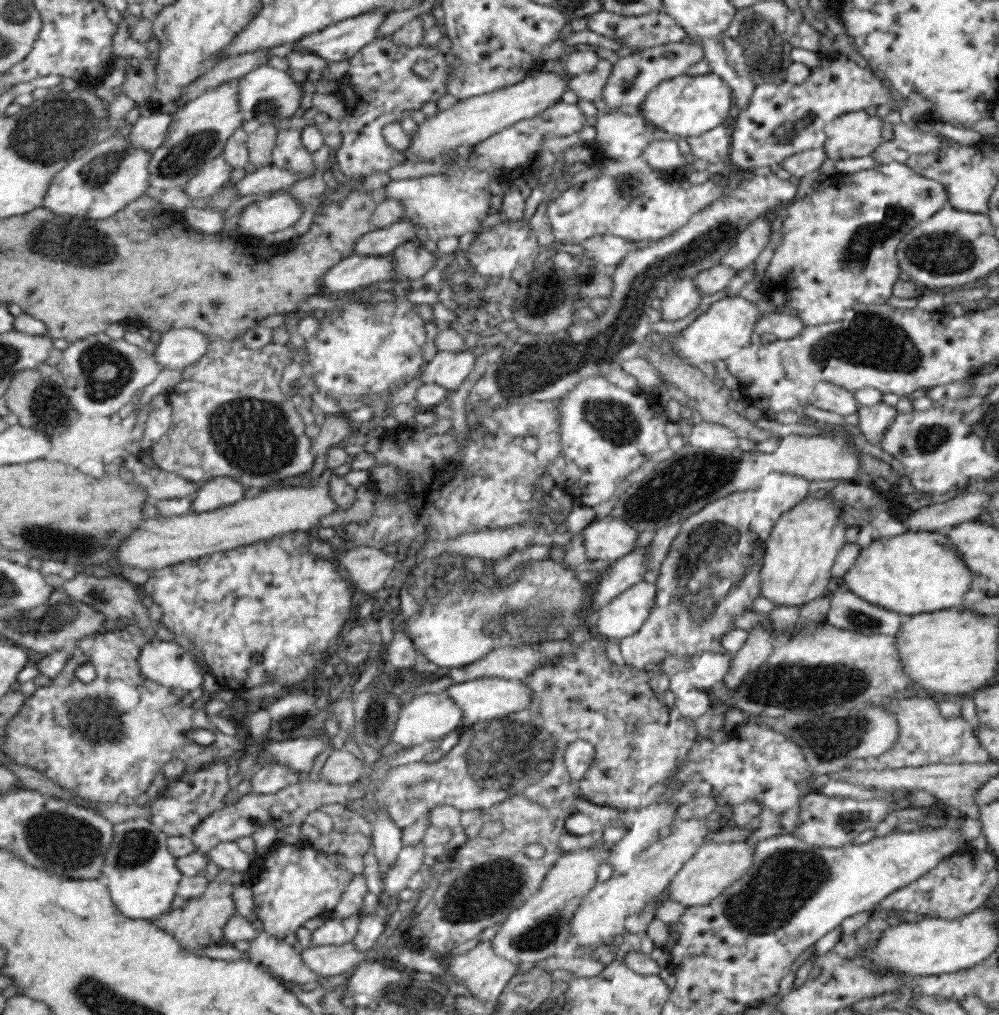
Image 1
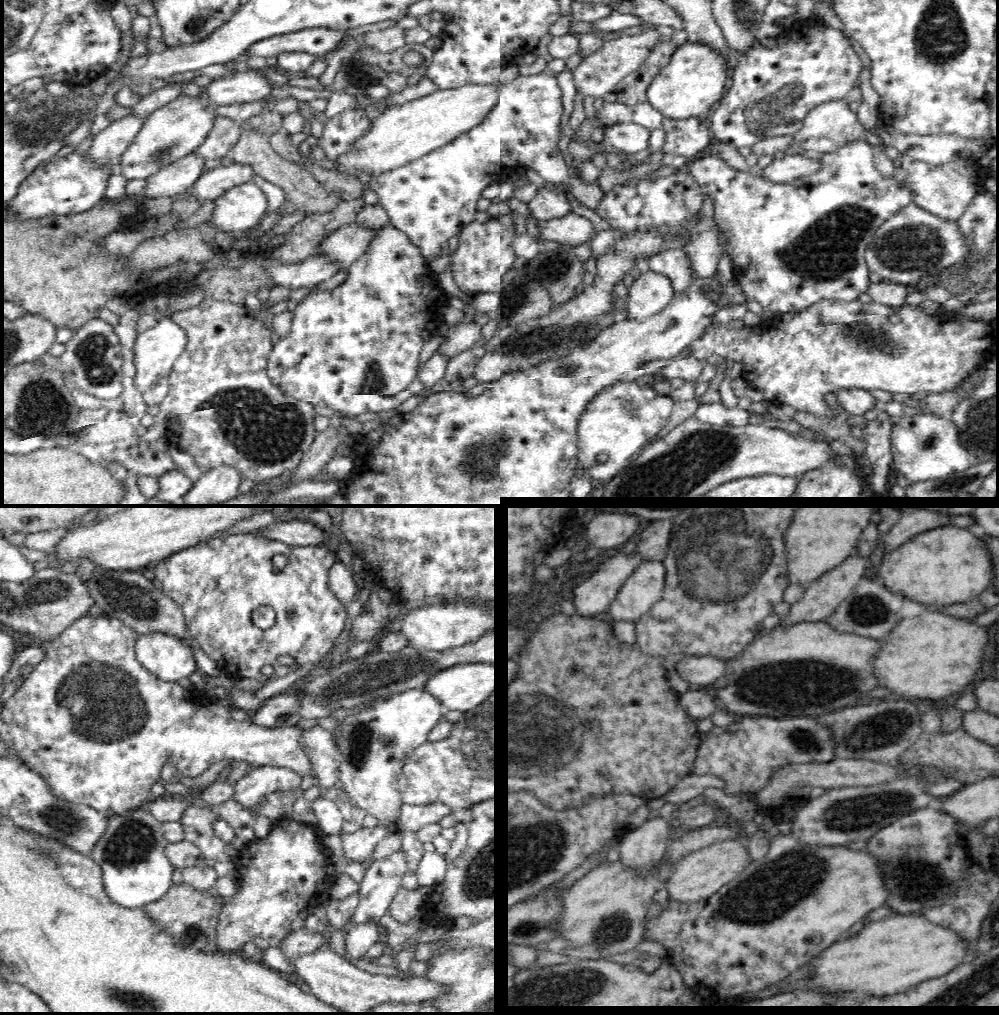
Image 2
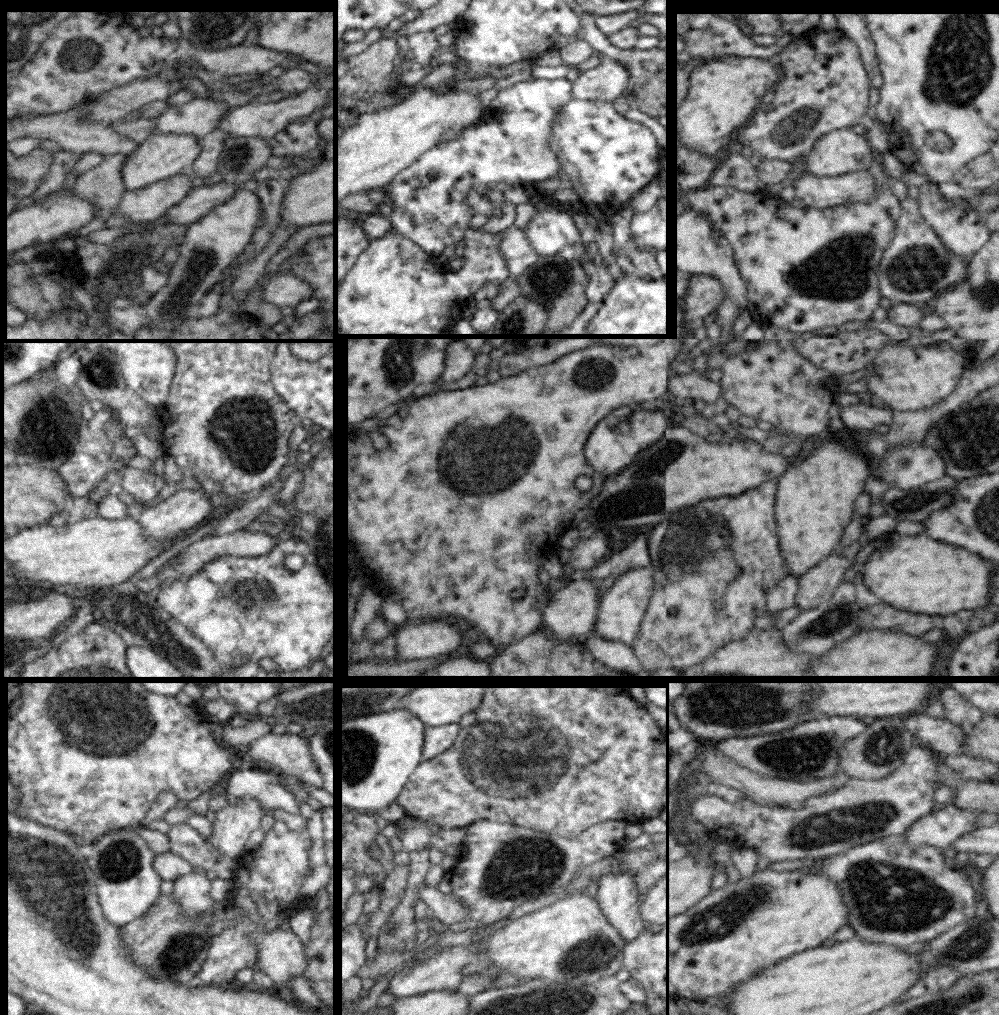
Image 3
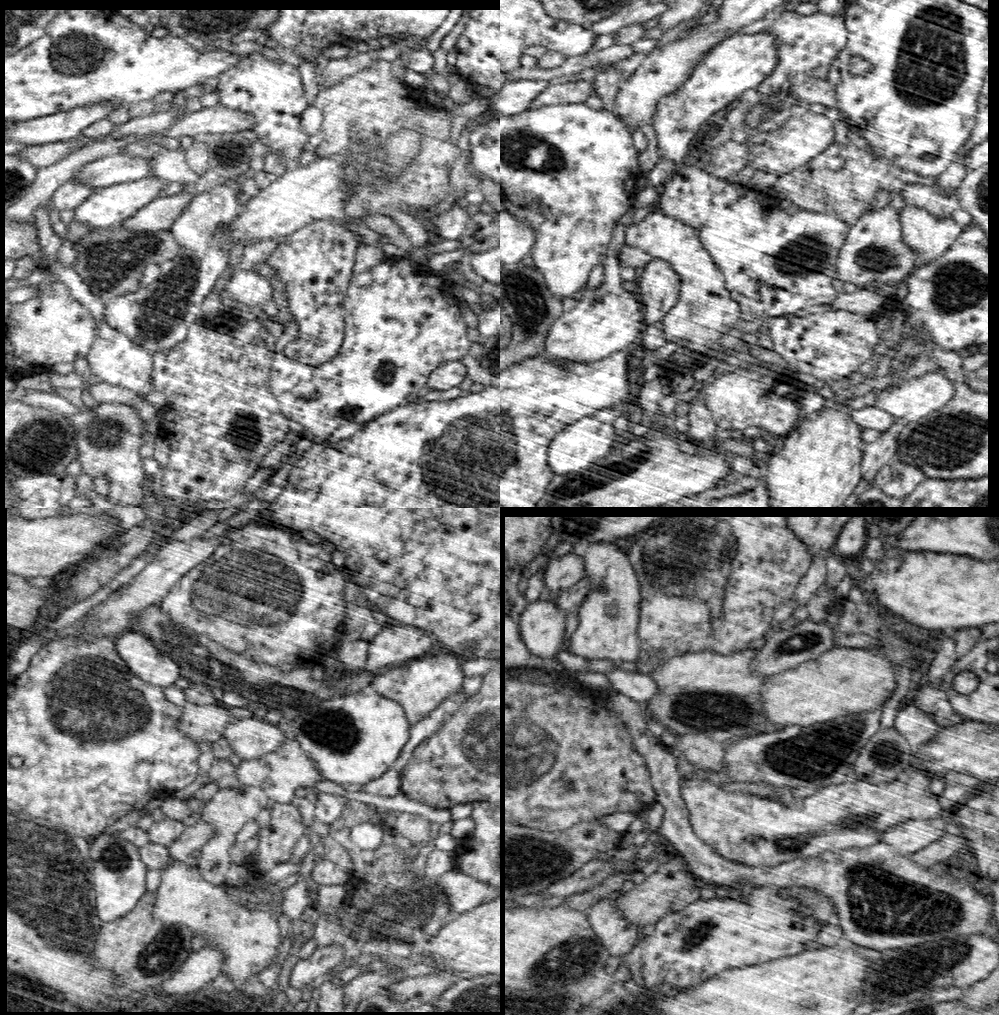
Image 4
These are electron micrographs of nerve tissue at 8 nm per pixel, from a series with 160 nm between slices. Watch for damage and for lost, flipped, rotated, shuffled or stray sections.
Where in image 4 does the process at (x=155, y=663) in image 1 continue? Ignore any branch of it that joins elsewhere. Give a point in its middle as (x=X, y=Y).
(x=146, y=662)

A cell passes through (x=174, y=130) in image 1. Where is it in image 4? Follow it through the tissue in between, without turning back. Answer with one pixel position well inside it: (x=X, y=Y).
(x=118, y=170)

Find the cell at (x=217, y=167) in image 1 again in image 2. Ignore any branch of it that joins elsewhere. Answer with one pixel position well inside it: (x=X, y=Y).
(x=174, y=181)

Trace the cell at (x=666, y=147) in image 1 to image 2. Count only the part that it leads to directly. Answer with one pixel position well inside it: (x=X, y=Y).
(x=632, y=138)

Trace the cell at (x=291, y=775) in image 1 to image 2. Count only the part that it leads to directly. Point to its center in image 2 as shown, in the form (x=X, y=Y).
(x=249, y=791)

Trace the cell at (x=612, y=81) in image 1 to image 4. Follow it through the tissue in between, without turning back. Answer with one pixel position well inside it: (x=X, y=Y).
(x=574, y=92)

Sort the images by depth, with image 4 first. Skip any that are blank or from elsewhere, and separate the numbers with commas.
4, 3, 2, 1

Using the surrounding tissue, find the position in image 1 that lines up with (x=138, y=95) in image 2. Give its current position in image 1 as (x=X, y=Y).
(x=142, y=105)

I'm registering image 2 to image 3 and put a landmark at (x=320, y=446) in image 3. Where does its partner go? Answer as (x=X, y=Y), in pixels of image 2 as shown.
(x=331, y=437)

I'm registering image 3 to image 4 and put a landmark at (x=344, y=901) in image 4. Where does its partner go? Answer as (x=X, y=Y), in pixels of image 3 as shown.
(x=347, y=916)

